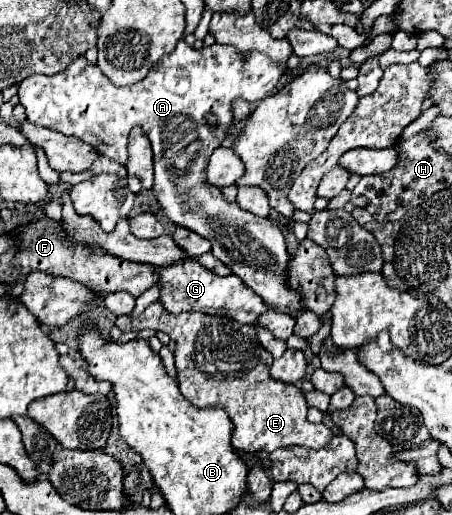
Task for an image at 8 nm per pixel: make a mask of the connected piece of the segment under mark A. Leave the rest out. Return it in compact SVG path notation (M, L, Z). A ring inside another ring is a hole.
M179 41L175 51L161 57L147 77L135 85L117 87L97 65L77 57L57 75L27 77L21 81L17 95L31 123L77 137L95 147L97 153L123 165L127 161L127 135L135 125L141 125L151 139L155 155L153 195L169 221L209 239L211 253L261 295L265 303L297 317L303 305L299 289L287 285L289 253L281 229L271 219L257 217L227 201L219 187L201 189L207 185L205 167L209 155L221 147L231 127L231 103L235 99L257 103L269 97L287 71L285 65L271 61L259 51L241 55L231 45L211 45L197 51Z

